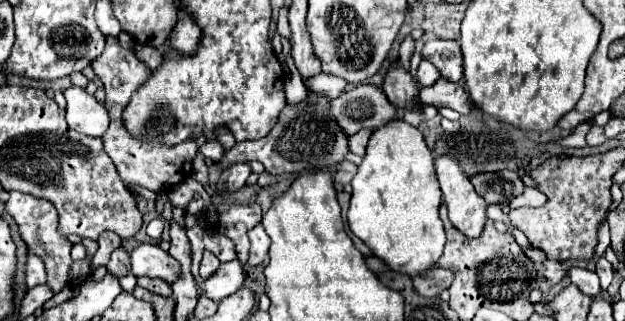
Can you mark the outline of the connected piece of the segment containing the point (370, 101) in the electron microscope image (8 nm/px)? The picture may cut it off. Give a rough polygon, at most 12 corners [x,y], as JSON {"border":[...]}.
{"border":[[364,83],[332,99],[348,135],[396,115],[382,89]]}

